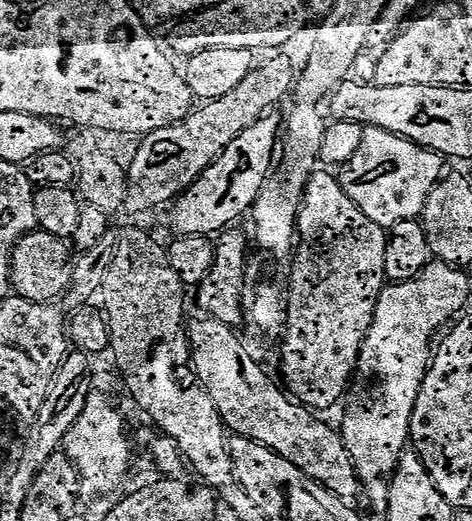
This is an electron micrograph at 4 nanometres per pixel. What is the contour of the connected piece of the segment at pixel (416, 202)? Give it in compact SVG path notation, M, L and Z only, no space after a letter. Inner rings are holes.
M366 128L359 151L355 151L353 158L340 166L339 180L355 207L359 207L359 211L363 211L371 223L388 231L395 223L420 218L429 192L443 176L441 164L441 154L423 149L414 141L382 129Z

